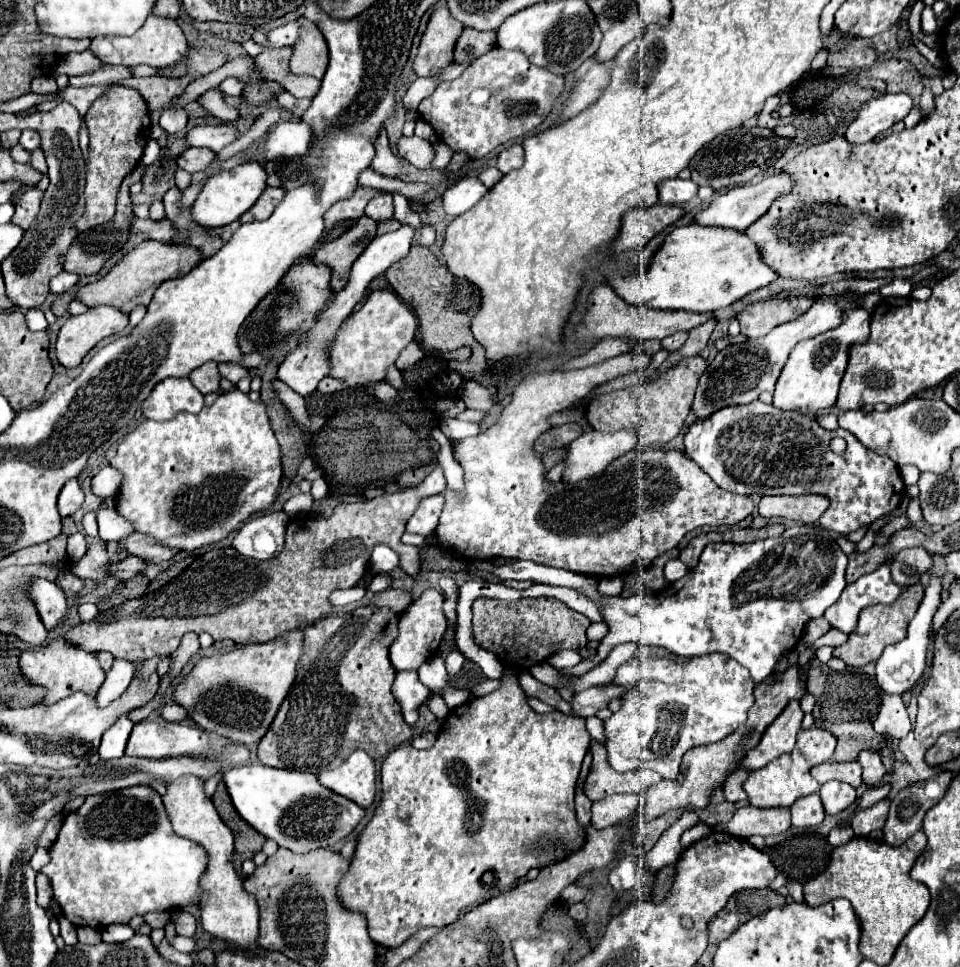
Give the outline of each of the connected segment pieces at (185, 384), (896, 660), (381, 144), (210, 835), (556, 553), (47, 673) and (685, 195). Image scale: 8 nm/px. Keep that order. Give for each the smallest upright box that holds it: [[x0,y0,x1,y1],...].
[[141,378,203,420],[877,578,941,696],[371,128,403,178],[163,776,259,950],[437,350,753,576],[19,638,105,706],[659,178,699,204]]

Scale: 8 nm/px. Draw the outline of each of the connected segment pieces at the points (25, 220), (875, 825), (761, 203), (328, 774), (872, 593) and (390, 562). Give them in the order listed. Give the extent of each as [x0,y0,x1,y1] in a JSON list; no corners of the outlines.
[[11,188,43,230],[851,800,889,836],[695,172,795,230],[319,750,375,808],[825,556,905,634],[369,546,399,574]]

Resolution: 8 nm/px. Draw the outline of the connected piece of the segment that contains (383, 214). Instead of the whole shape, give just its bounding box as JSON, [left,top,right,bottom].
[365,194,393,222]

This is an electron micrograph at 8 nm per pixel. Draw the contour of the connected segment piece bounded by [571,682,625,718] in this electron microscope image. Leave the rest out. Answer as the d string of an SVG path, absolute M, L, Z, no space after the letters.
M605 684L605 686L593 686L589 690L583 690L579 694L573 696L571 706L575 710L575 714L587 718L587 716L595 716L597 710L607 708L607 704L615 698L621 698L625 694L625 688L617 686L617 684Z

